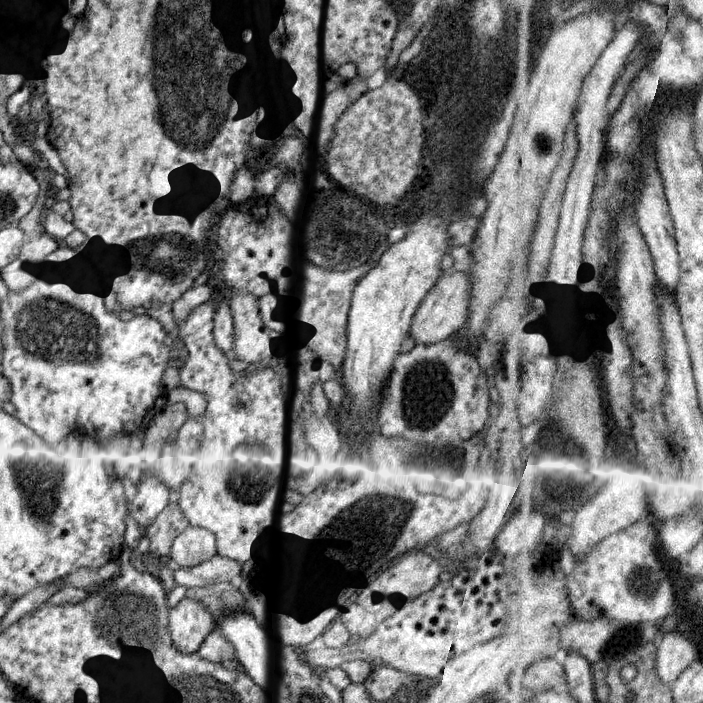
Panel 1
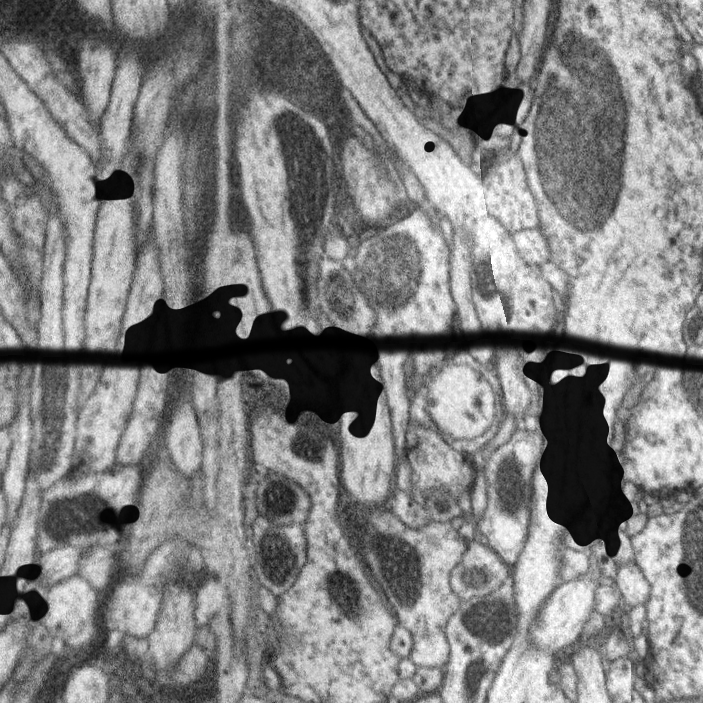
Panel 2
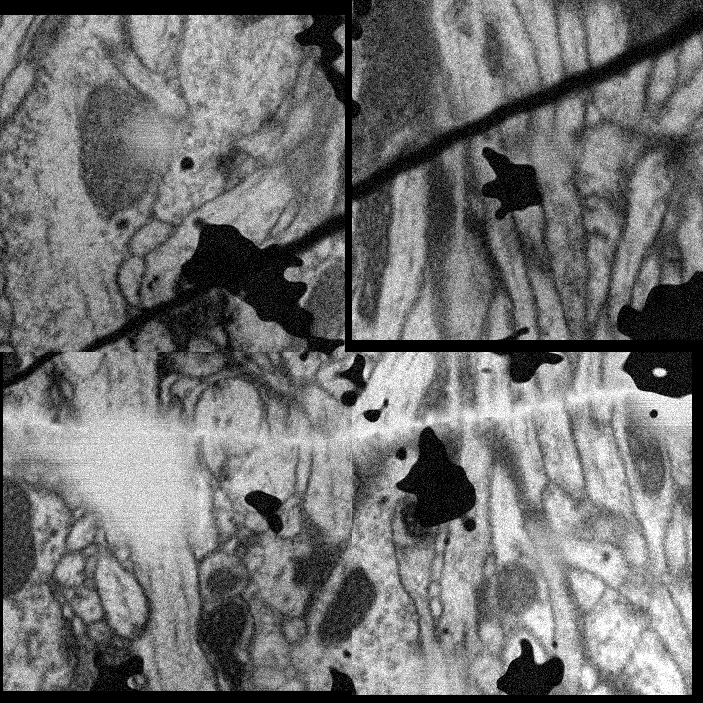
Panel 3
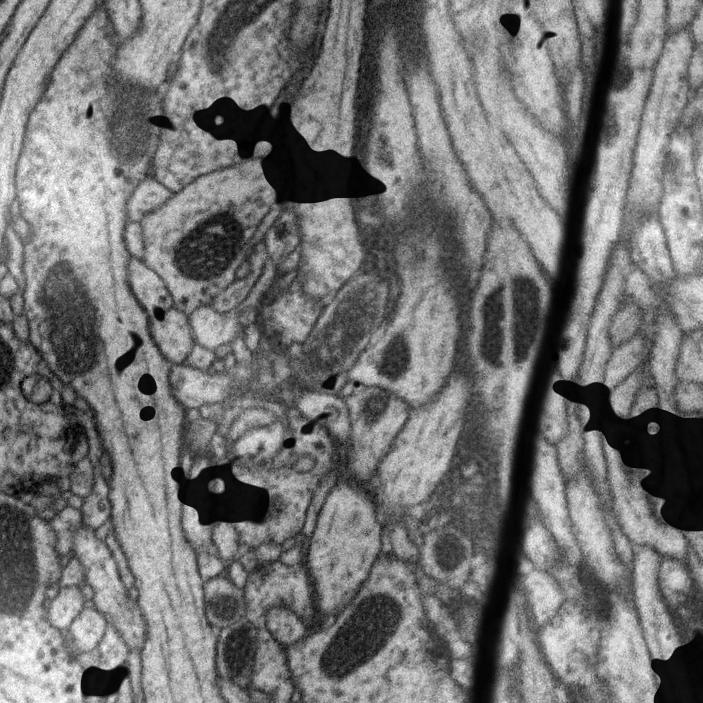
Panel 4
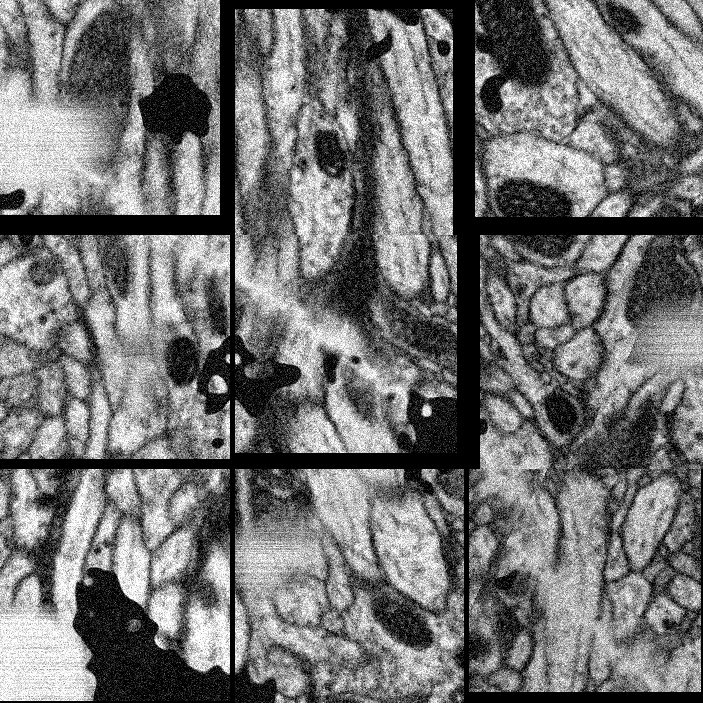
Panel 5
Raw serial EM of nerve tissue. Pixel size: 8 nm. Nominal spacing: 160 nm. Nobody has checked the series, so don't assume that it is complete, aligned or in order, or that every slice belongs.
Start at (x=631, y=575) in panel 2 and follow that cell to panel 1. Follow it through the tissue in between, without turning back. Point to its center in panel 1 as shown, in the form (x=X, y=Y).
(x=153, y=497)

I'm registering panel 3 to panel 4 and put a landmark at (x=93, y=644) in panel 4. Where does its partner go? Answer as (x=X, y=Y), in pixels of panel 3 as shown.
(x=88, y=621)

